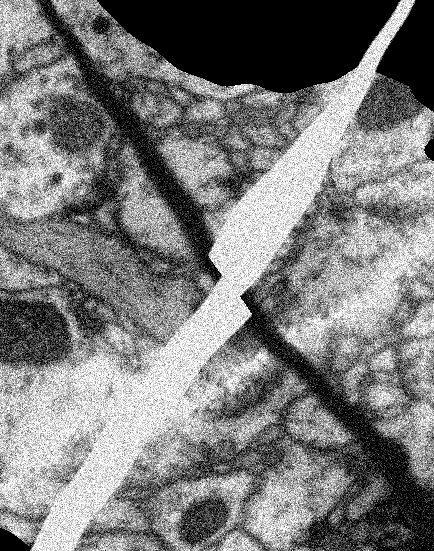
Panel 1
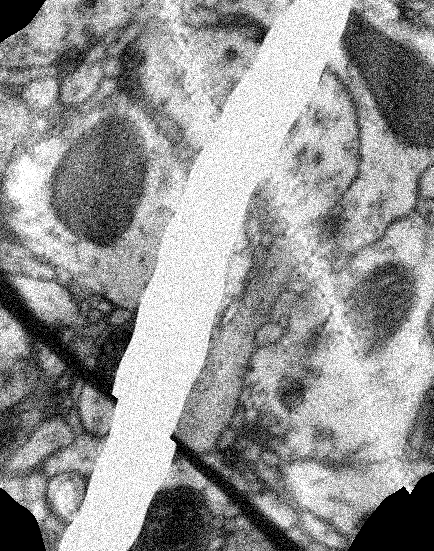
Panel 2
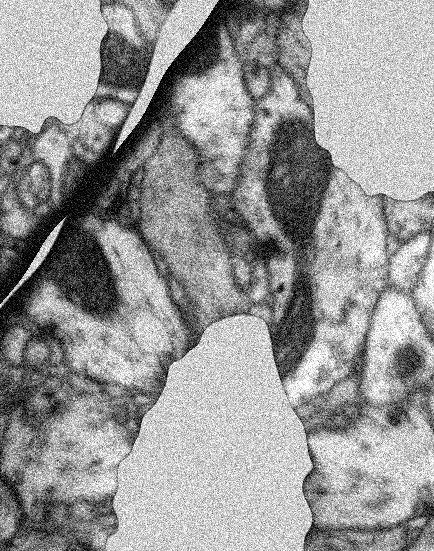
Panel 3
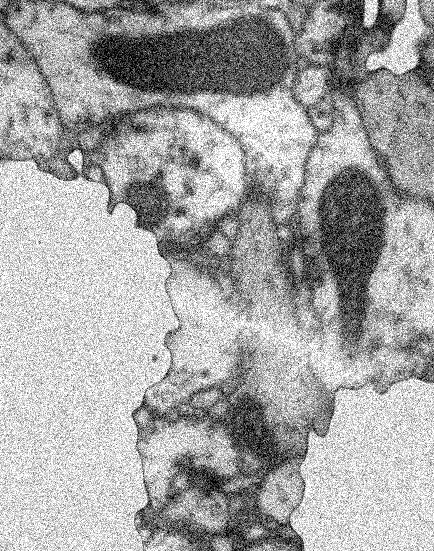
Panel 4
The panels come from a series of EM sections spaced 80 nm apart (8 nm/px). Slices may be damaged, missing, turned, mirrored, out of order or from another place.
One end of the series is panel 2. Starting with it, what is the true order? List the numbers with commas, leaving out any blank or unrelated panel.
2, 4, 3, 1

